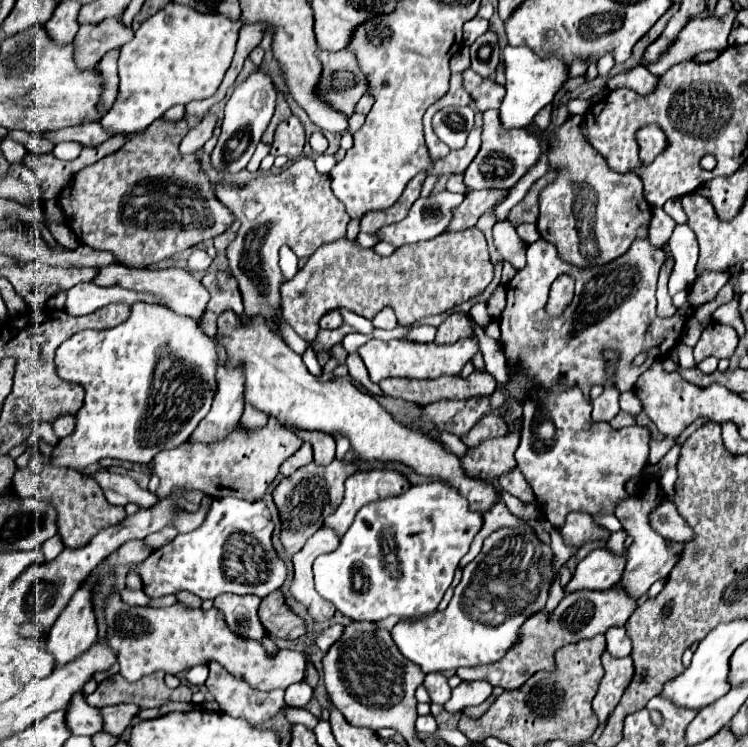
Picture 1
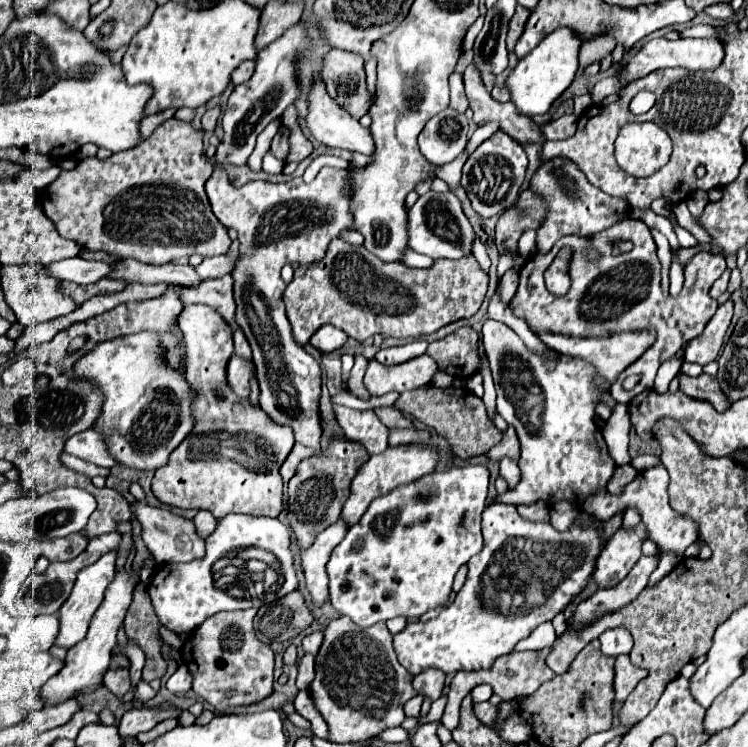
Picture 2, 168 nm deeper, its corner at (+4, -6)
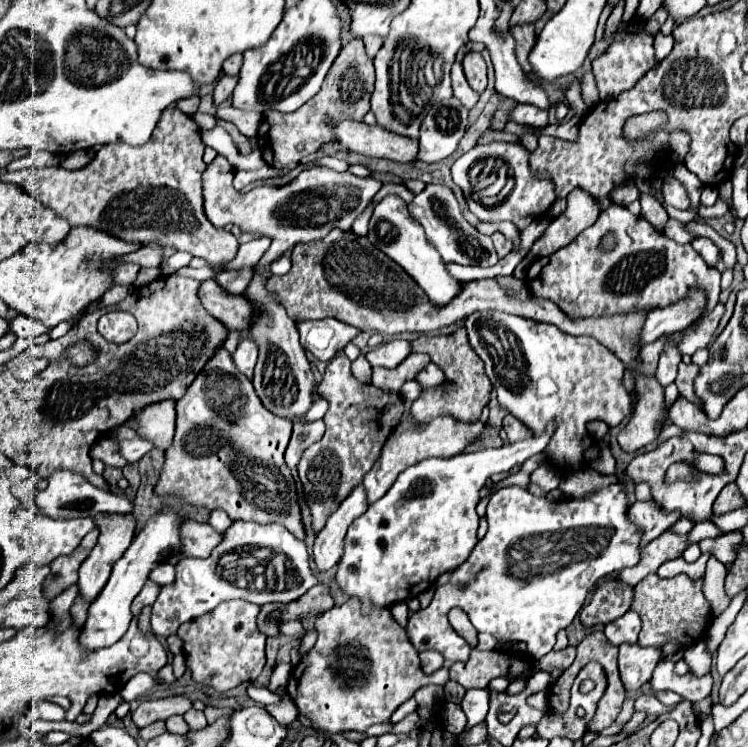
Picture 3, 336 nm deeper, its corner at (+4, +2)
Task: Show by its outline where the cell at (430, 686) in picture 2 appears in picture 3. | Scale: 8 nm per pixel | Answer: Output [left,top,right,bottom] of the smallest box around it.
[420,650,444,674]

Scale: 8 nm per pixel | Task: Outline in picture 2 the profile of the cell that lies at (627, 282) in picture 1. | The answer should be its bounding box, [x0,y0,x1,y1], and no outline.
[510,220,726,404]

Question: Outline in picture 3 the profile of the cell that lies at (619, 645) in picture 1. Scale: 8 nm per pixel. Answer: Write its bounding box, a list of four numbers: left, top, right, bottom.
[604,610,642,646]

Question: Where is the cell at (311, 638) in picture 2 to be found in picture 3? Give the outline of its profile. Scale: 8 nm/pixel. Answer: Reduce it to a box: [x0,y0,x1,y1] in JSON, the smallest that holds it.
[280,620,304,636]

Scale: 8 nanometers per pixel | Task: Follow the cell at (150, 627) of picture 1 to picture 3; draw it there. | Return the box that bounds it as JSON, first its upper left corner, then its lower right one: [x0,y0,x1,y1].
[268,664,293,691]

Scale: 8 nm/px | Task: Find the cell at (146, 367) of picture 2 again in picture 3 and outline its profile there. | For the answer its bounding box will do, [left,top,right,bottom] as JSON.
[134,400,176,450]

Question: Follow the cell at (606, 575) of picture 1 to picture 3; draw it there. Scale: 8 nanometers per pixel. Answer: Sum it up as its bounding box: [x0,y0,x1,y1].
[628,502,678,546]

